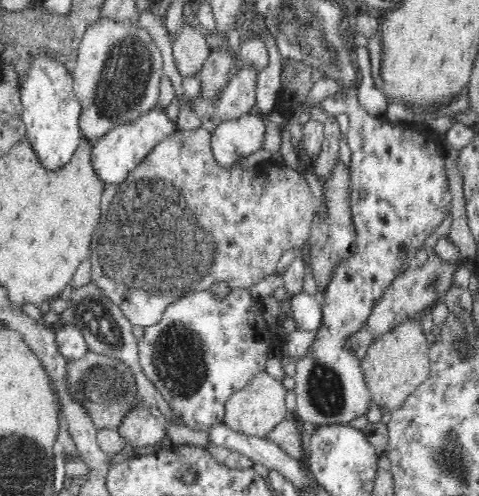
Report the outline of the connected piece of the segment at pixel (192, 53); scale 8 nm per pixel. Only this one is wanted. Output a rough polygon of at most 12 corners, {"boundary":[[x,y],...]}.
{"boundary":[[183,18],[172,45],[177,71],[193,79],[211,53]]}

